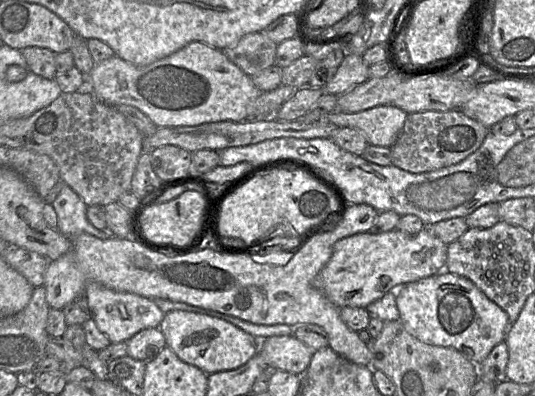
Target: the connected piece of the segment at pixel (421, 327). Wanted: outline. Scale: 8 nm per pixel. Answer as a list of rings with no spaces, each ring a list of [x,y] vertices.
[[[442,271],[434,276],[407,283],[395,291],[396,306],[405,330],[423,343],[454,348],[474,364],[481,364],[491,350],[505,340],[509,327],[506,312],[489,300],[469,279]]]

